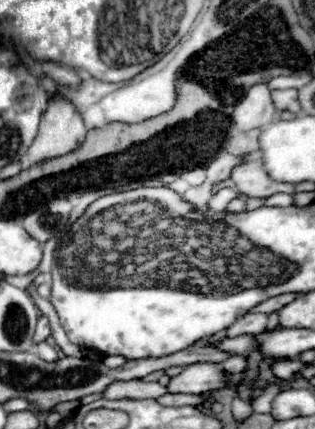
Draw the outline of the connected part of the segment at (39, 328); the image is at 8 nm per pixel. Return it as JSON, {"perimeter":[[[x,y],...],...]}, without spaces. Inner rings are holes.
{"perimeter":[[[40,317],[38,319],[38,325],[36,325],[36,331],[34,331],[34,337],[32,337],[32,341],[34,341],[34,345],[38,345],[38,343],[42,343],[46,337],[50,335],[50,327],[48,327],[48,319],[46,317]]]}

